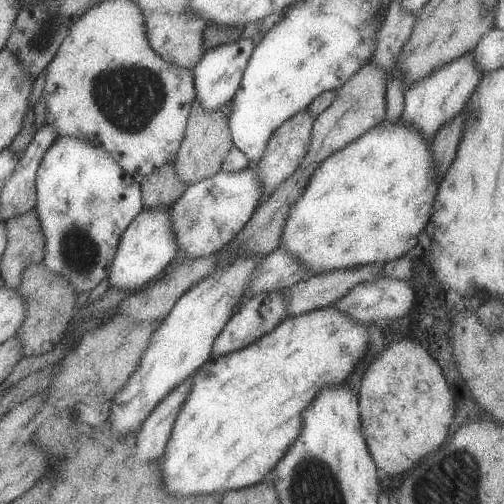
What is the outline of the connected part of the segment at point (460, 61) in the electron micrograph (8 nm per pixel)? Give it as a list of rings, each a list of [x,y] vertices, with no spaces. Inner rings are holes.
[[[474,51],[467,52],[463,57],[455,58],[449,63],[438,65],[437,69],[406,88],[402,120],[418,129],[426,140],[432,140],[446,122],[462,112],[484,74],[486,73],[475,59]]]

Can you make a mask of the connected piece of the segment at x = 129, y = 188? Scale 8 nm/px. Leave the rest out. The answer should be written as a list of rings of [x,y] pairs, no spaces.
[[[68,135],[48,147],[35,179],[35,209],[45,238],[43,263],[70,281],[77,294],[96,288],[109,276],[122,233],[145,208],[141,184],[100,145]]]

